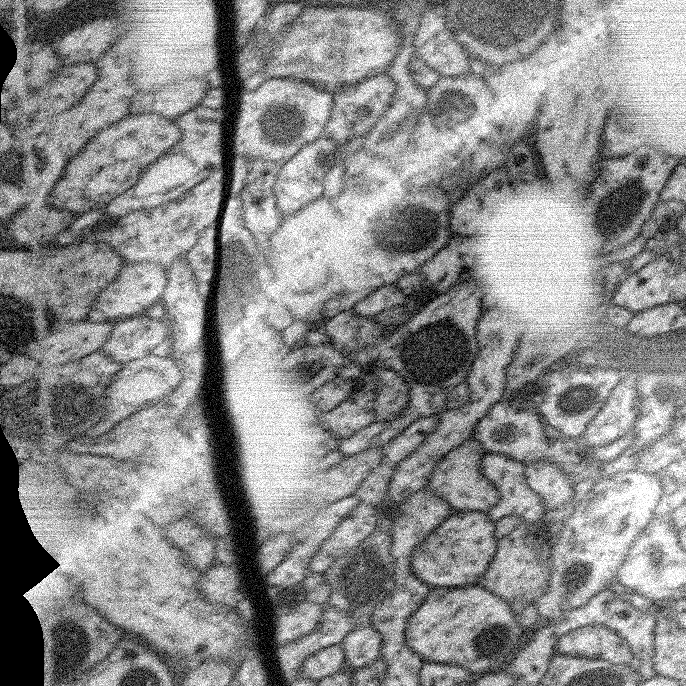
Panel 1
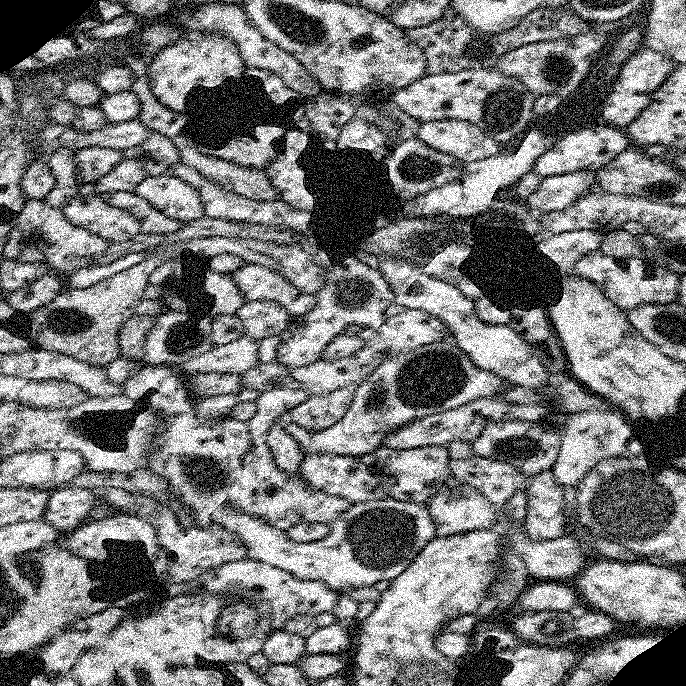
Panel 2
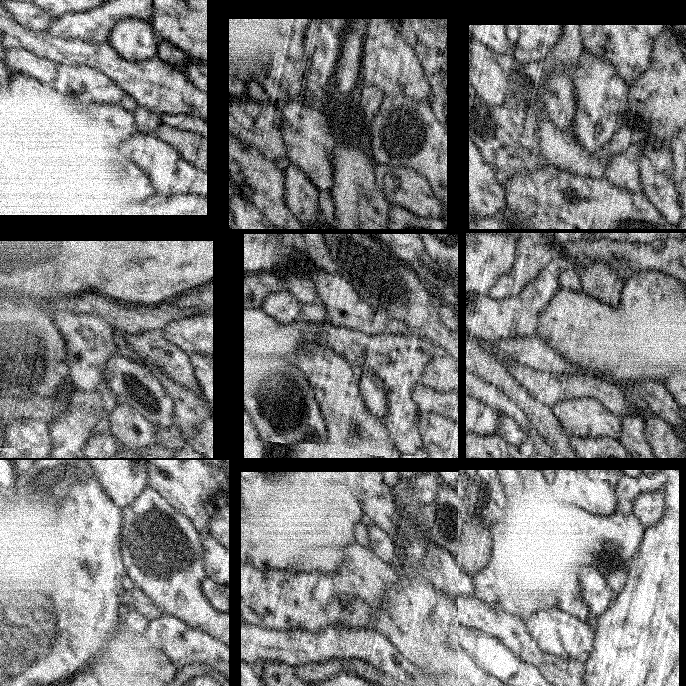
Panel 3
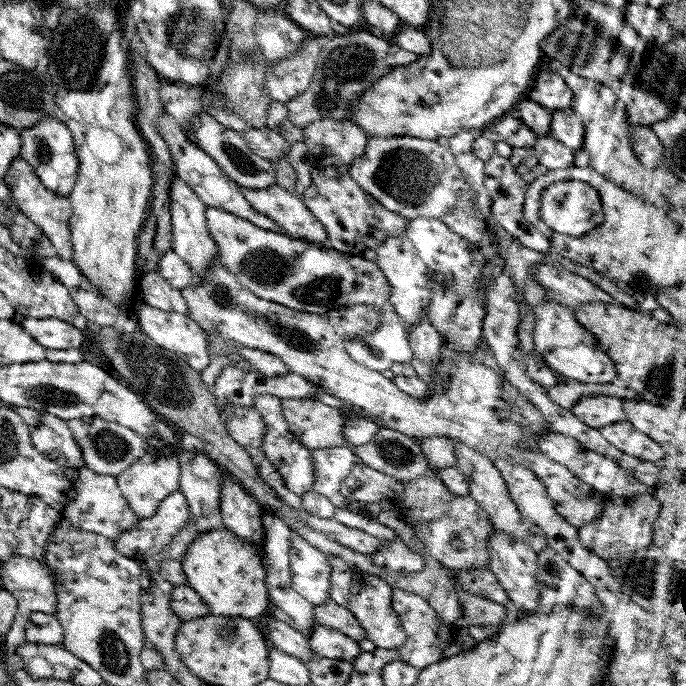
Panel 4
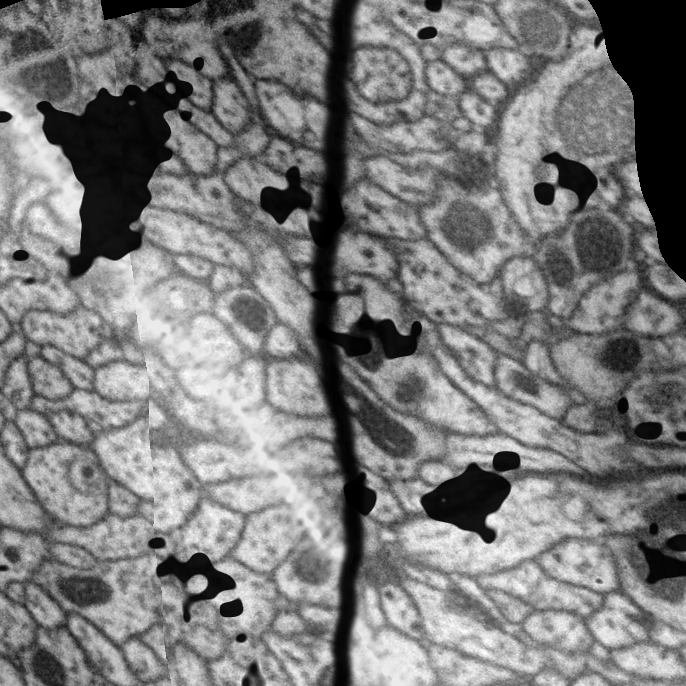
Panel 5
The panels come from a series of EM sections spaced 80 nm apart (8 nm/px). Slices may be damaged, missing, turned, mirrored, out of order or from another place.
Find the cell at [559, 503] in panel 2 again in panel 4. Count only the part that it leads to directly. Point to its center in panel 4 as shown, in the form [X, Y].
[286, 81]

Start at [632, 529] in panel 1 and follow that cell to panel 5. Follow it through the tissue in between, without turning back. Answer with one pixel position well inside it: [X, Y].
[124, 597]

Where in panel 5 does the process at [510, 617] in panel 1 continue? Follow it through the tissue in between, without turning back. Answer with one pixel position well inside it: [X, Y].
[45, 470]

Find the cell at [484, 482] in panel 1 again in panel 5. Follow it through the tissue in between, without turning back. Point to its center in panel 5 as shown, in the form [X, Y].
[250, 494]

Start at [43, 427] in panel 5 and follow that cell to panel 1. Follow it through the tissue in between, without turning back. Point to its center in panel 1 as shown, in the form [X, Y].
[361, 646]

